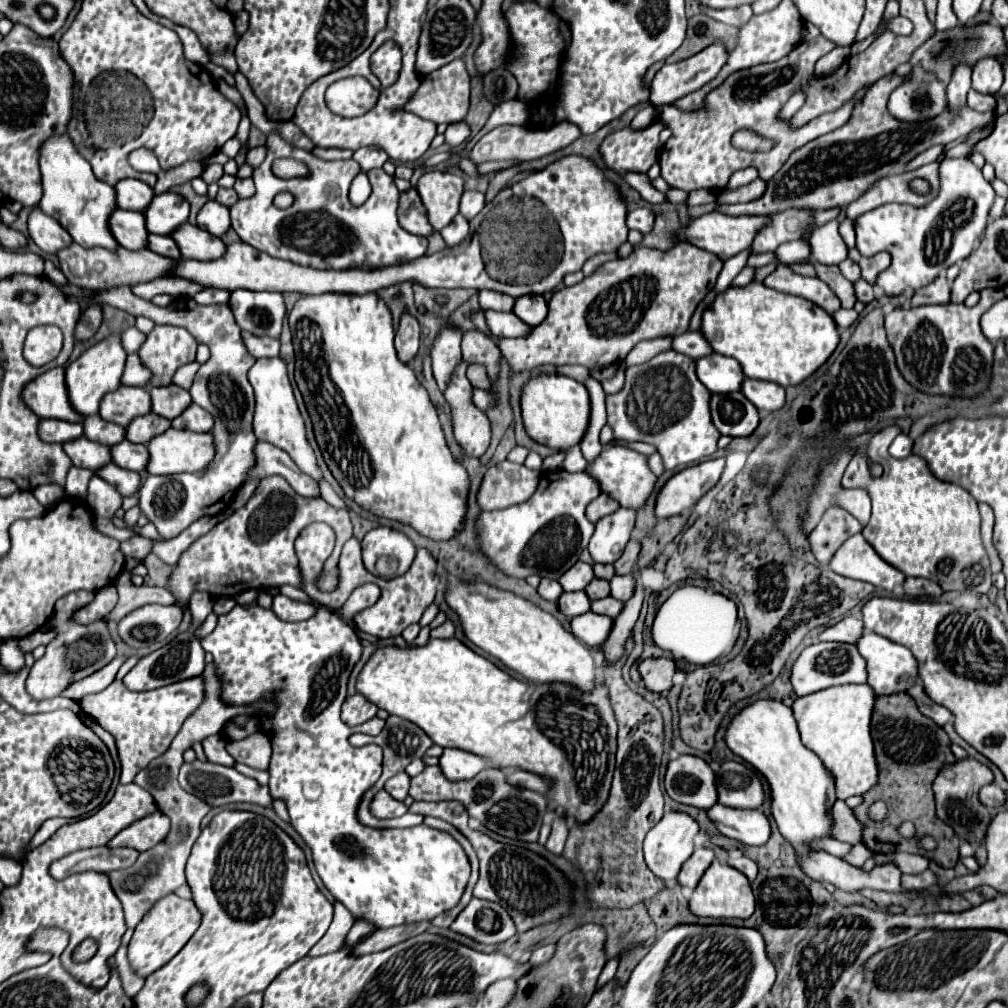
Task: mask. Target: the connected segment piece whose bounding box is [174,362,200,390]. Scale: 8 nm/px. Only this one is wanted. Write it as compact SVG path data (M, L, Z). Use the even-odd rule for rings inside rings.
M192 362L190 366L182 366L182 368L174 374L174 384L178 384L178 386L182 386L182 388L190 390L192 380L194 380L194 374L196 374L196 370L198 370L198 368L200 368L200 364L198 364L198 362Z

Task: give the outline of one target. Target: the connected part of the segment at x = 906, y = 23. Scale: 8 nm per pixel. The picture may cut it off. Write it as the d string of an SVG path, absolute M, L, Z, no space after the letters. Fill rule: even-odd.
M904 16L884 20L882 26L884 26L884 32L894 32L894 34L910 34L912 32L912 22Z

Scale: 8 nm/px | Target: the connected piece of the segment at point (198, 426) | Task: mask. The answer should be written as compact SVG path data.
M190 404L178 418L172 420L172 428L192 430L192 432L210 432L212 426L214 426L212 416L196 404Z

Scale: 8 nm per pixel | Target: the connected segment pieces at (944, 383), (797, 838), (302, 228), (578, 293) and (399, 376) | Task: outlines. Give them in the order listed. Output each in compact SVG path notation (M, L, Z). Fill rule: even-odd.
M986 288L980 292L980 300L976 306L966 308L964 304L932 304L932 306L918 306L918 308L894 308L886 316L886 332L888 340L894 348L898 370L902 376L924 392L936 392L936 394L958 394L958 396L974 396L980 390L984 390L990 382L992 374L992 344L980 330L980 316L996 303L996 300L1004 298L1003 289Z
M756 700L748 704L730 720L724 742L736 756L752 764L768 780L772 818L796 852L808 852L810 848L806 844L816 836L830 836L830 806L836 800L834 780L820 758L800 742L796 720L788 706L778 700Z
M274 130L266 136L266 158L254 170L256 194L246 200L238 200L230 208L232 228L242 242L252 244L256 250L266 252L280 260L290 260L294 264L310 268L380 268L392 266L398 262L414 260L426 254L428 240L406 232L398 224L398 200L400 190L394 184L394 178L388 176L382 168L370 170L368 178L372 184L372 194L362 206L352 206L348 198L350 184L360 172L358 164L350 160L326 162L314 154L294 148L290 142L280 138L280 132ZM276 158L296 158L308 166L306 178L282 180L272 174L272 162ZM278 192L292 192L296 196L294 206L288 210L278 210L272 200Z
M678 242L670 250L648 250L636 246L630 256L616 258L602 264L594 274L586 276L574 286L564 286L556 290L548 302L548 316L542 324L534 326L524 338L498 338L504 358L510 362L512 370L534 368L538 364L582 364L586 368L614 364L624 360L628 352L642 340L652 340L660 336L684 334L690 326L690 318L706 294L714 288L716 278L722 270L722 260L714 254L690 246L688 242Z
M376 294L304 296L290 312L296 352L296 384L314 424L316 442L332 476L344 494L374 516L412 526L418 534L446 542L462 532L468 512L470 480L466 468L452 456L426 388L394 350L392 316Z

